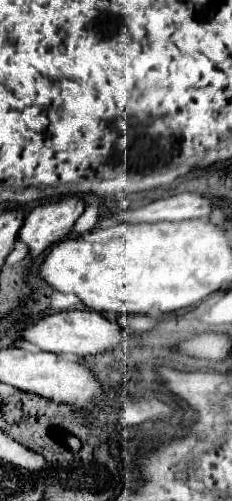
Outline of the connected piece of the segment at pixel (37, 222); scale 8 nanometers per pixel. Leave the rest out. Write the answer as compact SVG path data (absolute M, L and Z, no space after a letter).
M63 197L45 205L37 205L23 221L19 229L19 241L27 245L31 257L41 255L47 247L61 241L77 217L83 213L83 201L79 197Z

